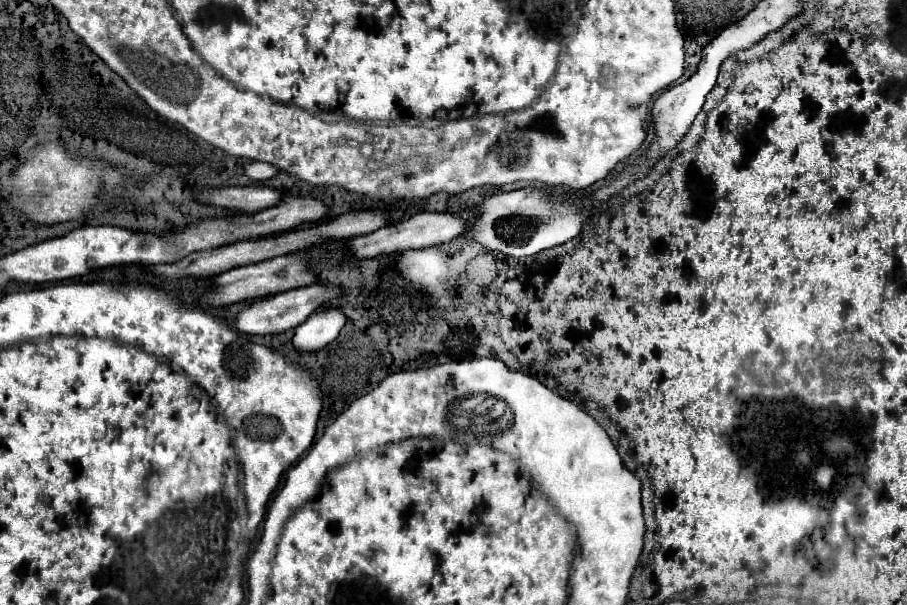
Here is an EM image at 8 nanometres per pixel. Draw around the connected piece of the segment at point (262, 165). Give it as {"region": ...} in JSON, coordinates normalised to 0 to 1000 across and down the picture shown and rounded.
{"region":[[[277,268],[277,271],[270,271],[270,291],[275,291],[277,298],[281,301],[292,301],[301,291],[305,291],[305,278],[301,278],[299,271],[294,268]]]}

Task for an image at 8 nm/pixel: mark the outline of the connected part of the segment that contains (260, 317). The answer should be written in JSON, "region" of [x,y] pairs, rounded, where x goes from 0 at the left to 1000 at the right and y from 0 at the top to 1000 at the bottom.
{"region":[[[334,473],[334,476],[325,476],[325,479],[316,479],[297,493],[286,493],[279,502],[270,506],[266,516],[261,516],[259,529],[257,529],[257,542],[266,552],[275,552],[275,555],[292,555],[292,552],[308,552],[314,545],[321,545],[325,539],[330,539],[332,532],[336,532],[341,526],[341,519],[345,519],[354,499],[358,499],[358,493],[363,493],[363,486],[372,486],[372,479],[367,479],[367,473]]]}

